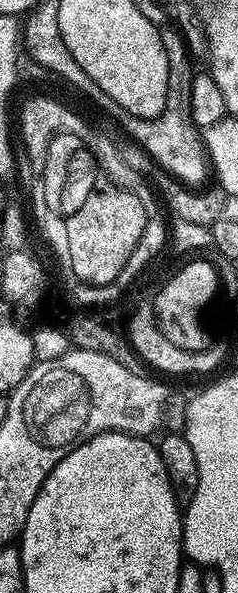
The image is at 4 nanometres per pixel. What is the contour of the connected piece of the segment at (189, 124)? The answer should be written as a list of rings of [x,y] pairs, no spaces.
[[[183,40],[175,50],[171,46],[163,46],[166,59],[169,60],[168,89],[166,90],[166,108],[154,119],[139,118],[133,116],[121,104],[114,102],[111,108],[110,119],[126,132],[159,164],[162,171],[173,176],[181,184],[186,186],[199,186],[206,174],[209,174],[209,160],[206,147],[194,122],[190,116],[190,101],[192,80],[195,75],[194,68],[187,56],[189,52],[186,41]]]

